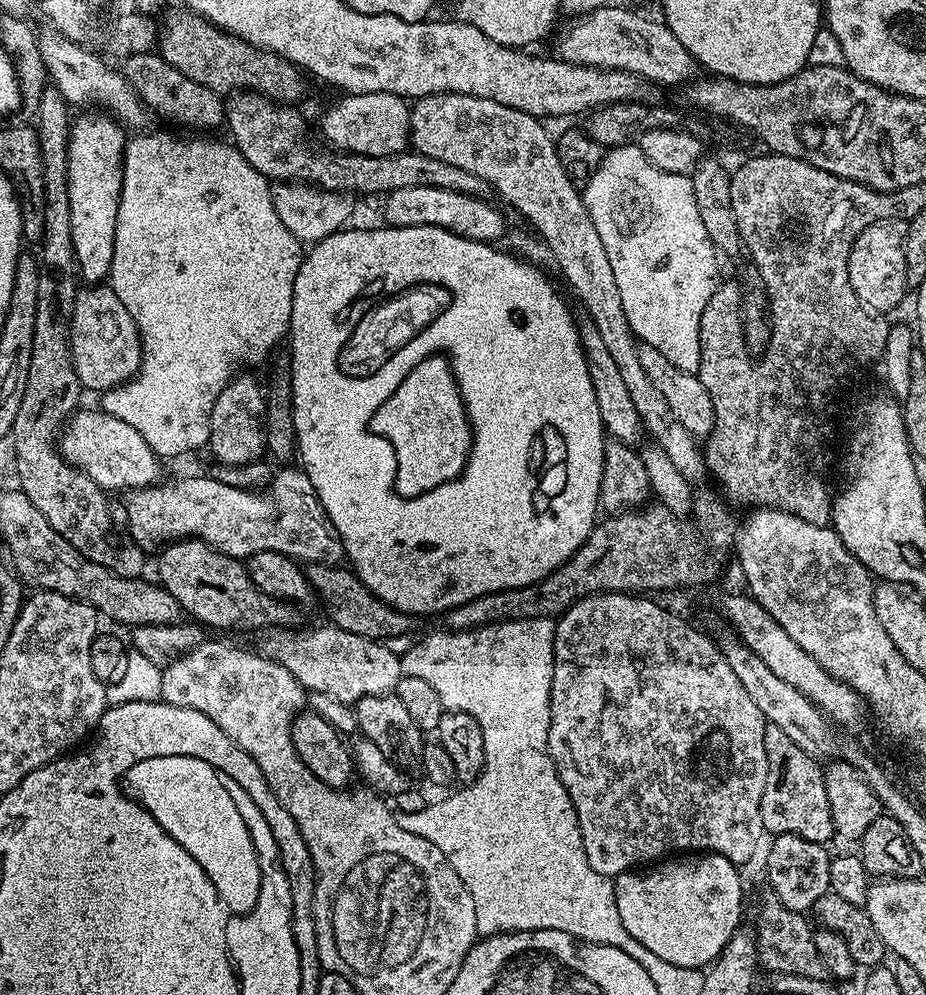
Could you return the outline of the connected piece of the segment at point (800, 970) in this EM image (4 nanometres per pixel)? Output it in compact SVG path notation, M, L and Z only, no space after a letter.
M775 898L768 901L756 912L754 927L756 930L756 958L761 969L768 974L798 974L798 978L829 979L826 965L818 958L814 950L814 928L809 917L803 912L795 912Z

